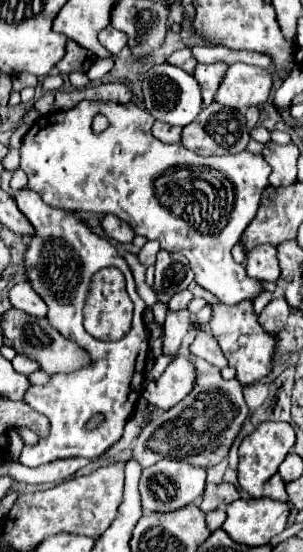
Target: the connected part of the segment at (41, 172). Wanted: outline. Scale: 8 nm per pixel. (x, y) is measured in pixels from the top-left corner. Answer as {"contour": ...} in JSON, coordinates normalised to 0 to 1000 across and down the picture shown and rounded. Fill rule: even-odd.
{"contour":[[[271,181],[231,199],[178,199],[132,210],[86,239],[66,264],[66,304],[92,319],[92,341],[125,348],[139,362],[178,377],[376,388],[422,402],[449,424],[482,428],[488,435],[521,435],[554,457],[607,460],[647,496],[640,507],[739,551],[785,551],[799,543],[845,540],[865,529],[858,507],[812,500],[805,482],[766,471],[759,453],[785,442],[799,420],[845,391],[858,355],[884,337],[891,301],[865,279],[832,279],[818,272],[673,286],[614,272],[601,261],[541,261],[495,243],[502,225],[508,214],[436,185]],[[317,207],[343,207],[363,221],[330,243],[304,236]]]}

